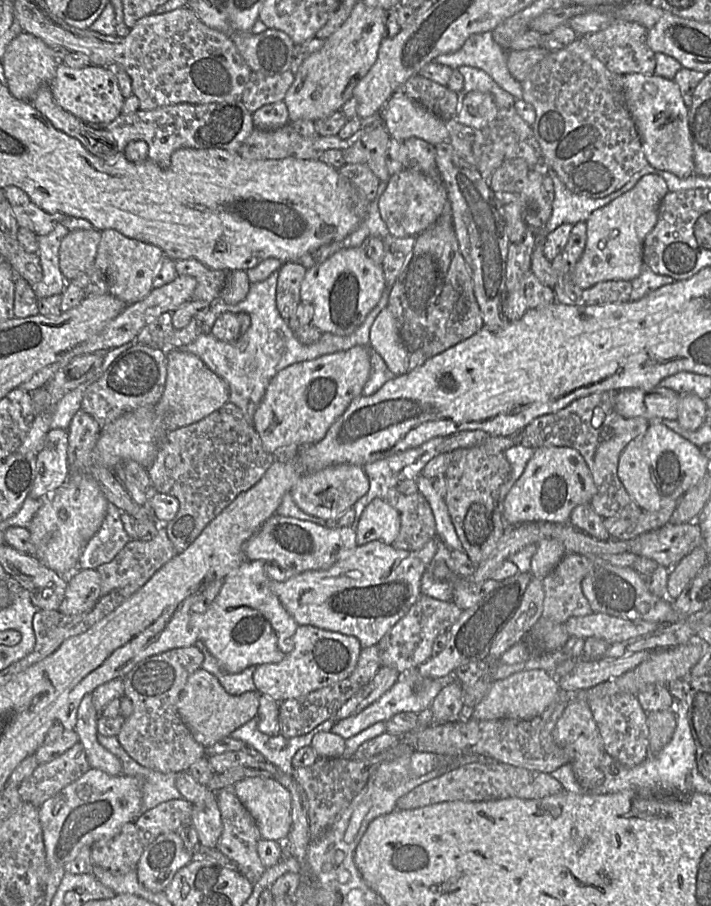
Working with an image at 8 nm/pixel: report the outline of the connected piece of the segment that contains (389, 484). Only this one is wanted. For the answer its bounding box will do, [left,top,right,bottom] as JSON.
[351,429,490,529]

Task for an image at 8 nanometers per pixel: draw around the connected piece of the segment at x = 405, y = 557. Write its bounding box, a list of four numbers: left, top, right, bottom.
[269,539,437,648]

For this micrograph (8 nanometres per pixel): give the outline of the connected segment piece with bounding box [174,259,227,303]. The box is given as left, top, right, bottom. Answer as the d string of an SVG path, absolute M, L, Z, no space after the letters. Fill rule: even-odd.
M196 259L175 260L174 262L178 275L192 276L197 280L192 299L208 303L219 300L227 277L226 271L213 270Z

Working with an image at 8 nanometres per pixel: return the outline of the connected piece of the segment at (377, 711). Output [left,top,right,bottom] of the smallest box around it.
[331,670,456,739]

